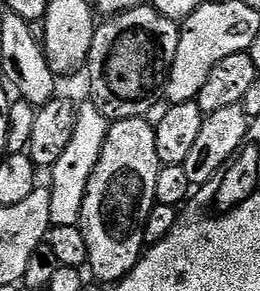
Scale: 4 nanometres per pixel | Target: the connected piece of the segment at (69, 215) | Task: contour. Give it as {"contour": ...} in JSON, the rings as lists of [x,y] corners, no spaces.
{"contour":[[[85,104],[85,107],[77,110],[77,123],[73,126],[67,148],[63,148],[63,156],[59,156],[59,160],[51,168],[53,186],[48,187],[48,192],[51,196],[52,225],[75,226],[80,223],[87,180],[91,180],[91,172],[95,172],[95,164],[99,164],[99,152],[103,152],[110,125],[109,119],[104,118],[92,104]]]}

